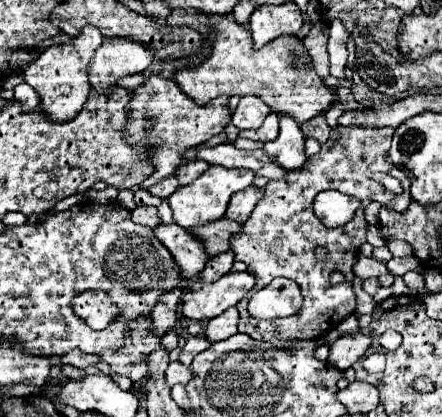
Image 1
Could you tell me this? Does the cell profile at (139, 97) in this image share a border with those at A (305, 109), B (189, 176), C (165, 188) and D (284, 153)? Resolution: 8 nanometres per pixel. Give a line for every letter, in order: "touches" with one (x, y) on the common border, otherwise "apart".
A: touches (193, 99)
B: touches (179, 166)
C: touches (161, 180)
D: apart

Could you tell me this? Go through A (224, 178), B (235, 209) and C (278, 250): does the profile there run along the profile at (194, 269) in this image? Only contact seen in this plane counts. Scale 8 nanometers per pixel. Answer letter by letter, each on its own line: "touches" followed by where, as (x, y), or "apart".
A: touches (181, 226)
B: apart
C: apart

